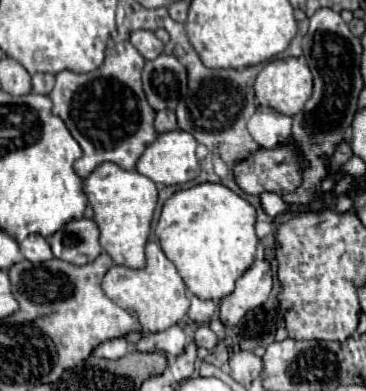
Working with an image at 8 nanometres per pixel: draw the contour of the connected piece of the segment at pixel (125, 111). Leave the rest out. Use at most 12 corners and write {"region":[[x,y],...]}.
{"region":[[130,42],[94,72],[56,74],[52,112],[84,150],[134,170],[156,140],[142,92],[144,58]]}

